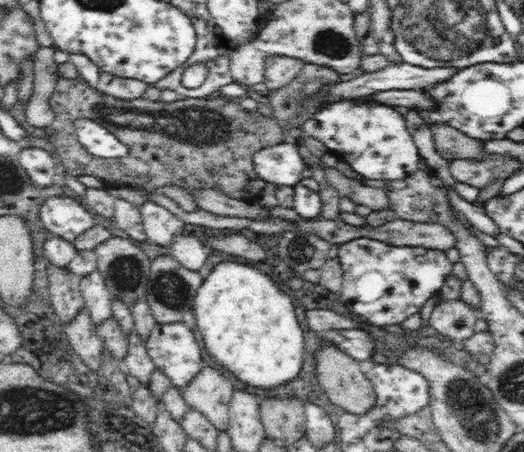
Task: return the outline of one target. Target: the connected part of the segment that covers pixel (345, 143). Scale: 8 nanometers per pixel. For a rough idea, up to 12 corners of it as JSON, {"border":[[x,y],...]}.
{"border":[[368,97],[301,130],[357,176],[393,183],[421,158],[403,115]]}

